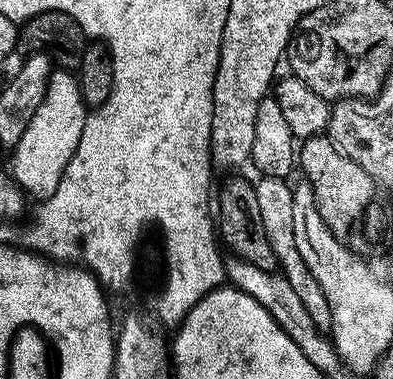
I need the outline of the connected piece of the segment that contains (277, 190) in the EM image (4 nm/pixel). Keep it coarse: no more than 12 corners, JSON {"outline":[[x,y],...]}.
{"outline":[[280,176],[253,181],[264,234],[312,322],[329,329],[320,282],[296,246],[294,189]]}

